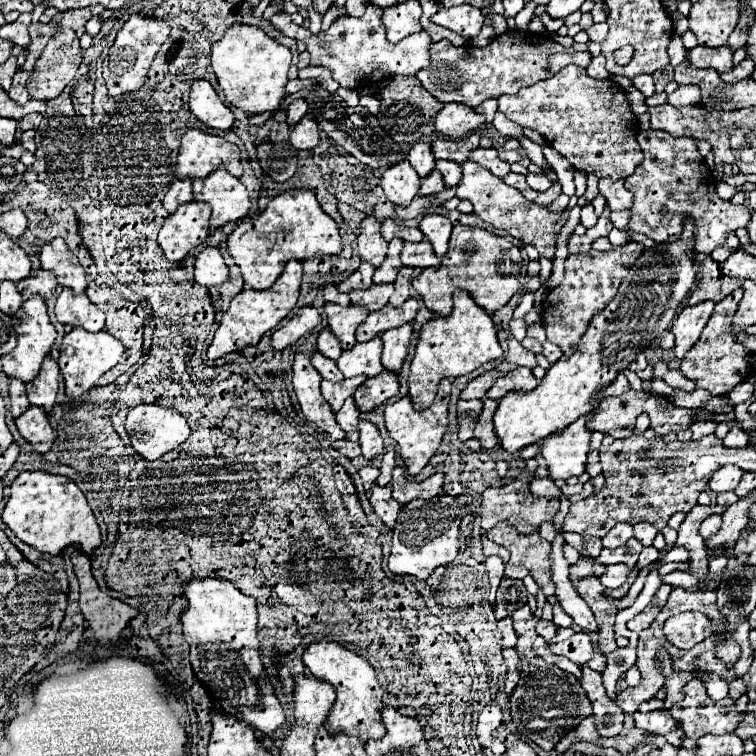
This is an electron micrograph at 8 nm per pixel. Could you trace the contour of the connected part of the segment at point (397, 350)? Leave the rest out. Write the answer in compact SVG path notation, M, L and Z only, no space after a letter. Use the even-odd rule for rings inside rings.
M406 323L402 327L396 327L392 331L386 331L380 335L382 343L384 343L384 351L382 351L382 365L388 371L400 373L402 363L408 355L408 345L412 339L412 325Z

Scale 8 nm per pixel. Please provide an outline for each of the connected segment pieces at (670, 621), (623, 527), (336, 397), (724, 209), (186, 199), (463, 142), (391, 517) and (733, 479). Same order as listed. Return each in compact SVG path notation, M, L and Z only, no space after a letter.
M686 611L668 617L662 631L674 647L692 649L696 643L712 635L712 621L698 611Z
M618 523L618 525L614 525L614 527L608 531L608 535L602 539L602 545L604 545L606 549L616 549L616 547L624 545L630 537L632 537L632 525L630 525L630 523Z
M358 375L358 377L352 377L352 379L344 379L340 383L322 381L322 397L326 399L326 403L336 413L344 405L344 401L348 397L352 397L354 391L358 389L358 385L362 385L364 381L366 381L366 375Z
M638 131L636 141L644 153L642 163L636 167L634 175L624 179L626 189L634 195L634 205L630 209L630 229L644 233L656 243L674 243L682 235L682 225L686 219L694 221L694 251L712 253L722 245L728 233L750 223L750 211L744 205L734 205L722 201L716 195L716 185L712 181L712 171L698 153L696 141L690 137L672 137L666 131Z
M176 179L170 185L170 189L168 189L168 193L166 193L162 203L164 203L168 213L174 213L180 205L190 203L190 201L192 201L192 181L190 179L182 179L182 181Z
M468 135L462 139L436 139L432 143L432 155L436 159L448 159L456 163L468 161L468 153L478 147L480 137L478 135Z
M372 485L370 505L372 505L374 513L392 529L396 525L396 517L398 517L398 511L400 511L400 503L394 501L390 493L392 493L390 491L390 485L386 485L386 487Z
M726 465L726 467L718 469L718 471L712 475L712 479L710 479L708 487L710 487L714 493L734 491L734 489L738 487L738 483L740 483L740 477L742 477L742 473L744 473L744 471L742 471L740 467Z

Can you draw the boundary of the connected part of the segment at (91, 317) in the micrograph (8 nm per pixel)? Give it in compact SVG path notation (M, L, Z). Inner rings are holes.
M64 289L56 299L54 315L62 325L84 327L92 333L104 329L104 313L86 297L86 293L74 295L74 291Z

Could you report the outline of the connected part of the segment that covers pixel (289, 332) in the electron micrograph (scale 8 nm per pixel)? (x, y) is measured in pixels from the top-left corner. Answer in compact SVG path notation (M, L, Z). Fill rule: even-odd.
M302 307L296 311L292 319L288 319L280 329L276 329L270 337L270 343L274 349L282 351L290 345L294 345L300 337L304 337L308 331L312 331L320 323L320 313L316 307Z

